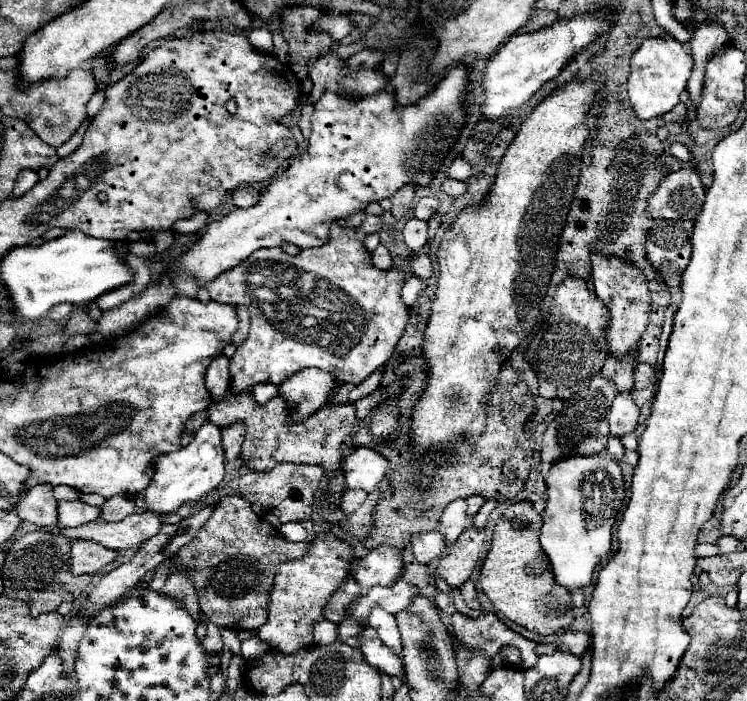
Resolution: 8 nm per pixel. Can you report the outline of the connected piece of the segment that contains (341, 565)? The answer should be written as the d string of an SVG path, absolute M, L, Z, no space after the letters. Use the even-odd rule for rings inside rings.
M322 532L316 534L300 560L278 564L268 594L268 620L258 628L258 638L282 654L296 654L310 646L314 638L312 626L318 620L324 620L324 606L350 574L352 560L352 546L348 542L338 540L332 532Z

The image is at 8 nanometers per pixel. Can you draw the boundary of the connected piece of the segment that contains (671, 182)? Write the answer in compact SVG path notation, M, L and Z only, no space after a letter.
M680 169L662 178L648 202L648 212L656 220L694 222L704 204L706 186L696 170Z

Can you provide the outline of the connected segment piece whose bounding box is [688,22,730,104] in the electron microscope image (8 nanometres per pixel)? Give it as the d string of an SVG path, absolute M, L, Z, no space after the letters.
M702 22L694 34L692 34L692 54L694 54L694 72L688 84L688 92L690 98L694 100L694 104L700 104L700 96L702 96L702 84L704 84L704 74L706 74L706 64L710 62L710 58L728 42L728 34L722 26L718 24L710 24L710 22Z

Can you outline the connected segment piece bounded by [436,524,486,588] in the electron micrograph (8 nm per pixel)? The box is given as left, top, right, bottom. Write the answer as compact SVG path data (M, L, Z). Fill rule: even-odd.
M470 524L452 544L450 554L436 562L436 572L448 582L448 586L460 588L470 578L484 548L484 542L484 532L476 530Z

